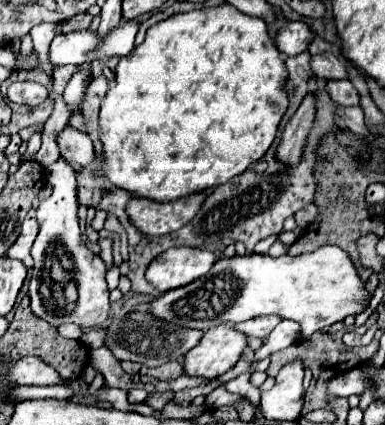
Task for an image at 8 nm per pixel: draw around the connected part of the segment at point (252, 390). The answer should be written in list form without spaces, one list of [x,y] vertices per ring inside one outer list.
[[[243,373],[243,375],[235,377],[235,379],[231,379],[229,383],[225,383],[225,389],[227,389],[229,393],[235,393],[235,395],[241,395],[241,397],[249,399],[252,404],[258,406],[261,391],[259,391],[257,387],[249,385],[249,375],[251,375],[251,373]]]

